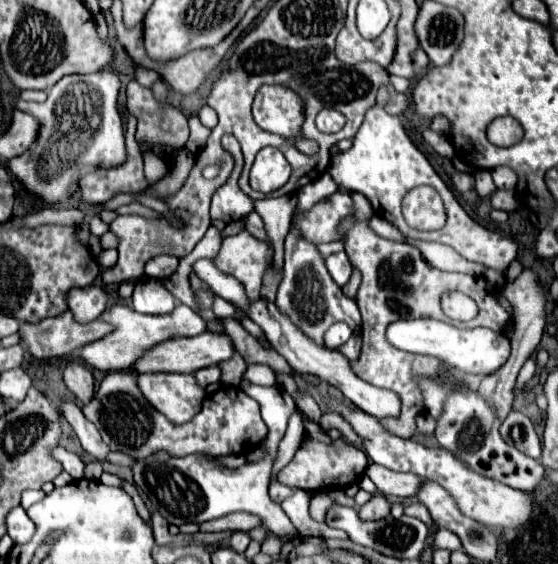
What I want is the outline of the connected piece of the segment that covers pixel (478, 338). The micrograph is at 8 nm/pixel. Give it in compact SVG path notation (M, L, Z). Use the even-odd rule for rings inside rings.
M397 320L387 328L387 340L407 352L431 354L443 360L445 364L469 374L469 376L487 376L499 370L509 358L509 338L501 332L489 328L453 328L439 320Z

